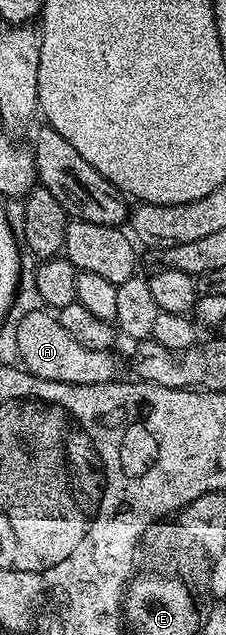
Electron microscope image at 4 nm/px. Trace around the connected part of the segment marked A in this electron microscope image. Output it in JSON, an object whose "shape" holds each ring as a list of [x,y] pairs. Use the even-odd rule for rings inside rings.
{"shape":[[[47,308],[29,312],[29,316],[17,322],[17,348],[22,369],[41,380],[76,386],[109,382],[116,377],[115,362],[110,358],[112,355],[105,350],[77,344],[77,340],[73,340],[73,336],[61,328],[58,317]]]}

